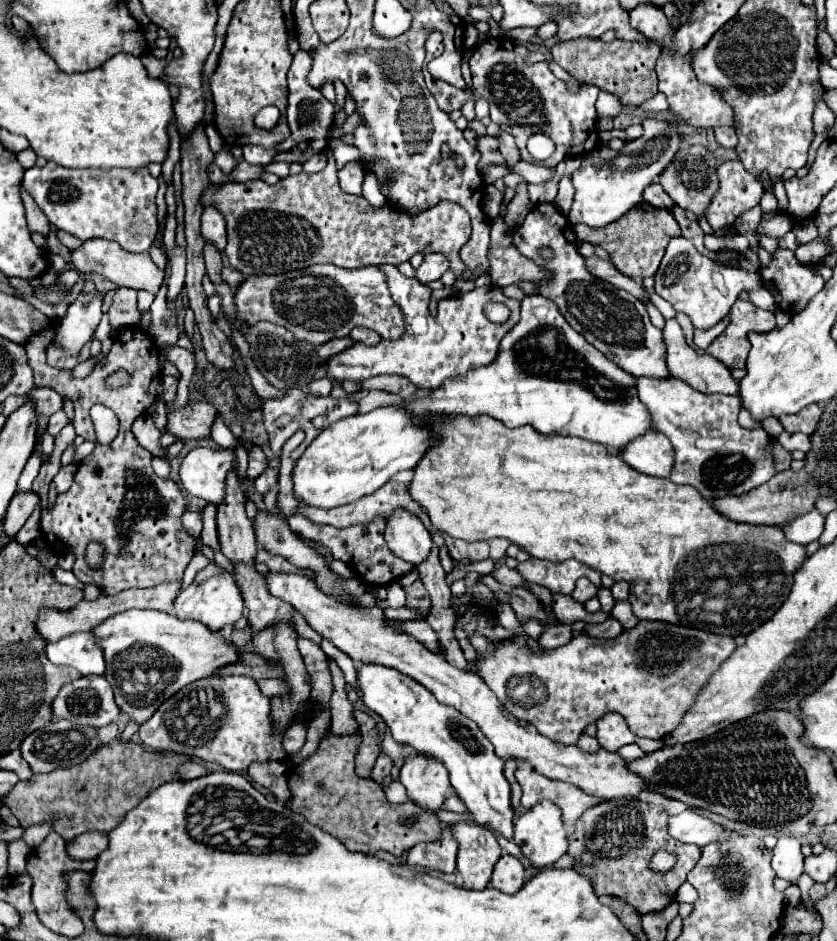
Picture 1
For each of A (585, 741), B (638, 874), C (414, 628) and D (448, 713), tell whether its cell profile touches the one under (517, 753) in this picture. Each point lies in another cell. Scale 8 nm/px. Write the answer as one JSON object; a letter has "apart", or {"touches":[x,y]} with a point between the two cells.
{"A":{"touches":[587,752]},"B":{"touches":[620,797]},"C":{"touches":[417,639]},"D":{"touches":[440,702]}}

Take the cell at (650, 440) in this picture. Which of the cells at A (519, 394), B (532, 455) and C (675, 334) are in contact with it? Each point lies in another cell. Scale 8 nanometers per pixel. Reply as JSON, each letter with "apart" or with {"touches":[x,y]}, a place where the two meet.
{"A":{"touches":[636,438]},"B":{"touches":[638,470]},"C":"apart"}

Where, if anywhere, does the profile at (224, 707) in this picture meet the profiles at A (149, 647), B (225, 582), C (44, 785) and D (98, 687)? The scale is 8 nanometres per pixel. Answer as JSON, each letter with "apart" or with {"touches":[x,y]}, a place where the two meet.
{"A":{"touches":[174,694]},"B":"apart","C":{"touches":[162,751]},"D":"apart"}

